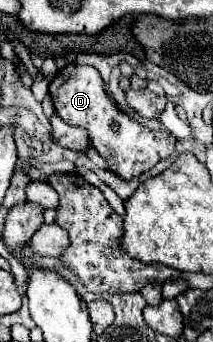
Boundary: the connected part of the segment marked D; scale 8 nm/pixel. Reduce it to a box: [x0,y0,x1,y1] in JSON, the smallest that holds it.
[49,64,177,180]

